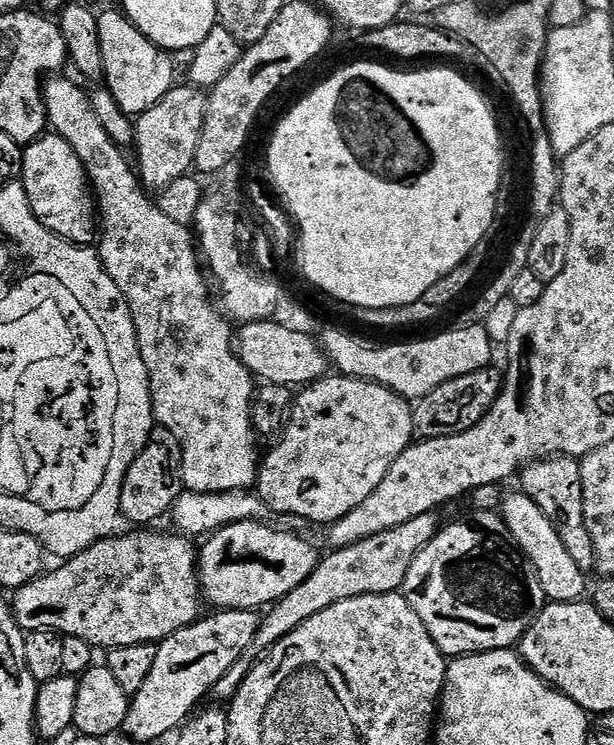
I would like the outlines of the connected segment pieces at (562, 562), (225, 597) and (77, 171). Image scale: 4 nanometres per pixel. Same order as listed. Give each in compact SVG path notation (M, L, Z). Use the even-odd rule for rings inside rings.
M523 491L509 495L502 504L502 519L506 525L506 532L514 541L517 548L528 558L529 564L536 572L538 582L542 586L545 597L558 604L575 604L584 592L586 574L570 558L570 550L562 542L556 525L551 518L541 510L536 503L524 495Z
M259 519L255 520L237 520L235 524L227 524L218 532L213 532L203 541L202 547L198 552L198 575L202 587L202 596L205 601L208 600L213 604L213 609L227 610L230 608L242 608L245 610L264 610L276 603L277 600L283 598L286 594L290 594L290 590L294 590L299 584L304 583L304 579L315 570L318 563L318 555L316 556L316 548L308 540L303 540L300 536L295 536L292 532L279 532L276 528L271 528L268 524L260 524Z
M45 134L24 148L22 183L34 214L45 228L71 244L92 246L97 243L98 208L88 173L78 154L61 136Z

